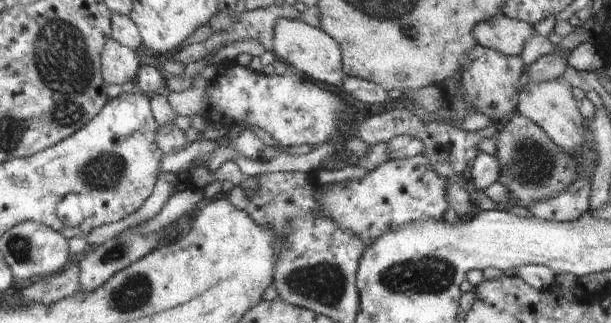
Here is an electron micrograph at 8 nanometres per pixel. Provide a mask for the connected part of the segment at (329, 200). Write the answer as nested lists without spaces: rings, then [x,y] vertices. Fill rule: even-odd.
[[[419,154],[407,159],[389,160],[363,179],[335,182],[319,195],[319,205],[325,217],[331,217],[341,229],[351,229],[357,237],[361,237],[366,247],[371,247],[383,233],[411,225],[413,221],[441,221],[450,207],[447,201],[449,181],[433,169],[427,155]]]

